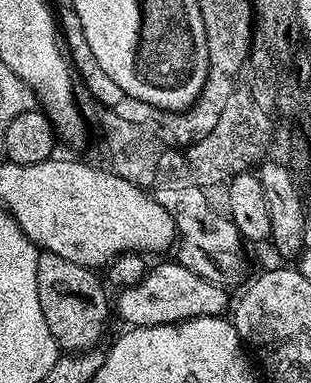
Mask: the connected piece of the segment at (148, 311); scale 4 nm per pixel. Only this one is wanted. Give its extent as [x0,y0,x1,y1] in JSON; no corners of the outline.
[115,261,231,328]

